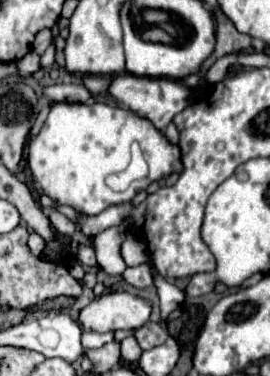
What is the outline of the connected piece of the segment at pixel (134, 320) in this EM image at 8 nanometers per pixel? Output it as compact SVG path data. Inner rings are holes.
M120 291L96 297L80 311L80 325L90 331L130 331L142 327L150 319L152 307L138 295Z

